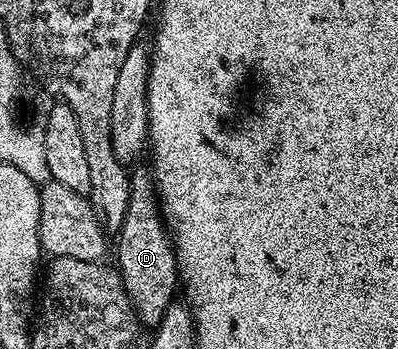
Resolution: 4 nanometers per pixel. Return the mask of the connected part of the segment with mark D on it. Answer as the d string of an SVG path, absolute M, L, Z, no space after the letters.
M146 169L131 174L129 212L125 212L125 220L119 229L117 241L119 241L117 269L131 306L142 326L159 327L165 312L177 298L177 287L180 285L179 261L175 259L175 247L159 212L154 181Z

